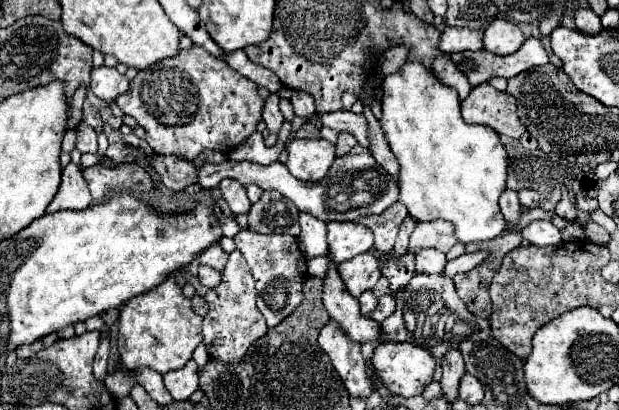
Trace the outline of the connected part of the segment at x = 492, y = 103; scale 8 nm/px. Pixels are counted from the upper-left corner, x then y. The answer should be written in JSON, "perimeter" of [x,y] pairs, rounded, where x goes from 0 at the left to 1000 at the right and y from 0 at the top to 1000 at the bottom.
{"perimeter":[[[788,200],[763,215],[756,239],[746,249],[746,288],[756,302],[785,302],[805,327],[840,337],[850,307],[834,278],[834,244],[795,215]]]}

